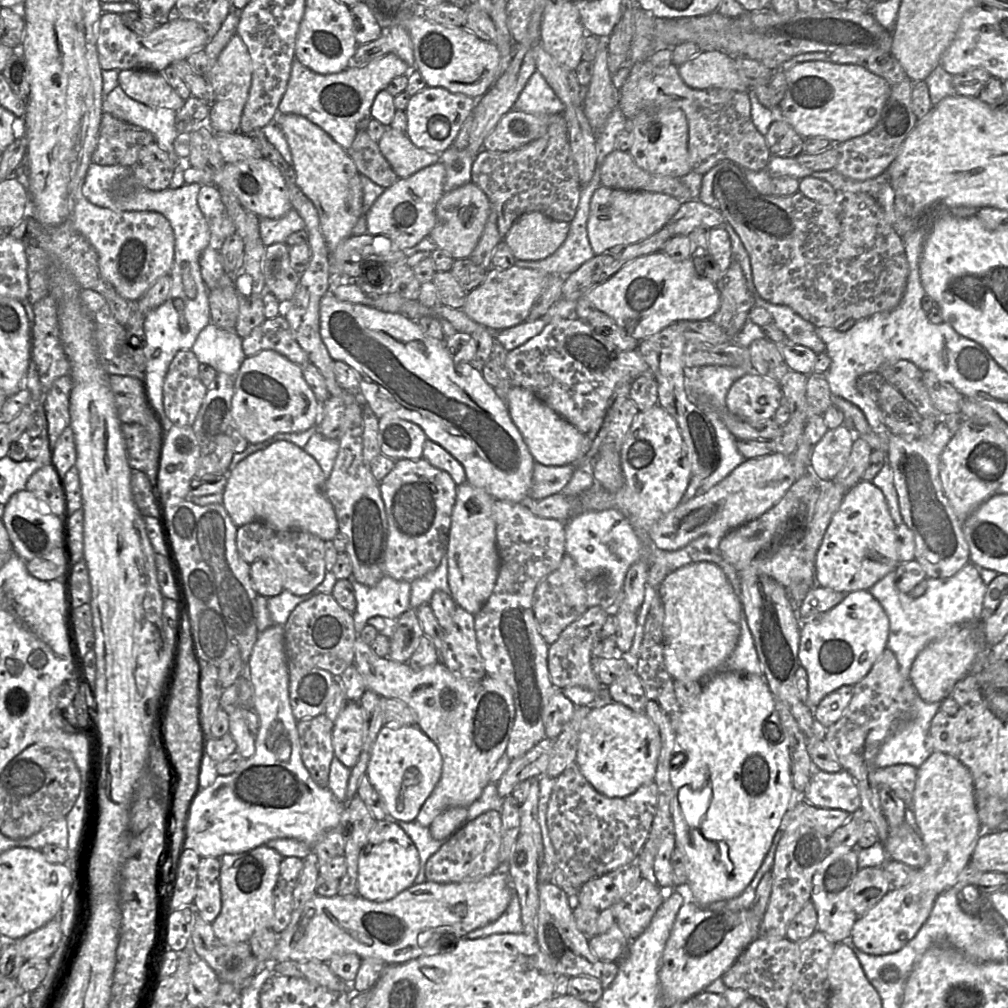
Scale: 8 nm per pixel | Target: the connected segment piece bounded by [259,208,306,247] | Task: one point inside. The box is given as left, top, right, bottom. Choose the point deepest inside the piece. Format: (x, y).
(272, 231)

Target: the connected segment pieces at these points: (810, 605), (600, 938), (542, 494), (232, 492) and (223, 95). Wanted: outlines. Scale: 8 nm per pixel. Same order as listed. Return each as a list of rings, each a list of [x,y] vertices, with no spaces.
[[[814,586],[807,593],[798,609],[800,621],[813,621],[820,614],[832,609],[839,604],[846,594],[830,588]]]
[[[617,923],[604,934],[589,938],[592,953],[603,961],[618,961],[626,953],[630,941],[625,937]]]
[[[535,461],[528,500],[538,501],[561,493],[575,472],[573,465],[544,466]]]
[[[277,441],[241,461],[229,471],[223,491],[223,506],[237,527],[260,521],[278,531],[301,530],[309,532],[323,541],[333,540],[338,533],[338,520],[334,507],[325,494],[326,478],[316,460],[297,445]]]
[[[238,33],[232,36],[219,55],[210,71],[209,81],[213,94],[209,127],[215,133],[239,132],[243,110],[252,85],[252,59],[248,47]]]

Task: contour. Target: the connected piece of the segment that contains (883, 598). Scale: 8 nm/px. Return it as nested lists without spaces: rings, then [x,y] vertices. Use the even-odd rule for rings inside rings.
[[[969,562],[950,578],[927,577],[927,589],[918,598],[899,591],[895,580],[896,571],[892,570],[868,591],[879,601],[889,618],[887,648],[895,654],[900,672],[904,677],[910,679],[912,664],[918,653],[927,644],[959,625],[970,625],[974,628],[978,645],[978,655],[971,667],[970,674],[975,675],[988,665],[991,648],[984,645],[980,634],[981,612],[987,586],[981,579],[977,566]]]

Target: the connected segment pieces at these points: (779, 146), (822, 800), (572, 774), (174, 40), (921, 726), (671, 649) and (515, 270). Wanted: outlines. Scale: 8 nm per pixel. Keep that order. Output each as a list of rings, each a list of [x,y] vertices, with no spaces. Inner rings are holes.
[[[777,118],[765,135],[772,156],[797,157],[803,153],[804,139],[784,119]]]
[[[814,768],[810,782],[801,796],[816,807],[841,809],[851,815],[860,814],[858,786],[844,769],[829,773]]]
[[[575,762],[571,763],[562,774],[556,779],[556,783],[552,790],[552,795],[548,804],[547,810],[547,826],[549,830],[549,835],[552,840],[555,852],[556,852],[556,862],[557,867],[553,874],[552,882],[557,886],[561,887],[563,890],[567,892],[570,896],[574,893],[578,893],[579,888],[588,880],[611,872],[622,865],[625,865],[631,862],[634,858],[636,858],[641,852],[652,827],[653,820],[656,815],[658,804],[658,786],[656,782],[652,781],[648,784],[645,784],[638,788],[634,793],[626,796],[626,797],[607,797],[600,792],[598,792],[583,776],[581,773],[578,764]]]
[[[104,12],[99,22],[97,49],[103,70],[140,69],[162,73],[175,61],[187,59],[193,52],[204,49],[210,40],[204,28],[193,20],[168,21],[150,34],[141,36],[123,23],[121,14]]]
[[[919,694],[912,703],[912,719],[888,737],[874,761],[875,768],[909,764],[918,768],[932,754],[925,746],[930,723],[941,702],[925,702]]]
[[[695,562],[668,573],[659,585],[658,595],[664,606],[663,659],[675,680],[700,681],[701,686],[733,653],[740,635],[742,603],[724,571],[711,562]]]
[[[512,266],[507,269],[491,267],[485,280],[468,292],[462,310],[473,321],[493,332],[514,327],[526,321],[530,309],[546,287],[549,274]]]

